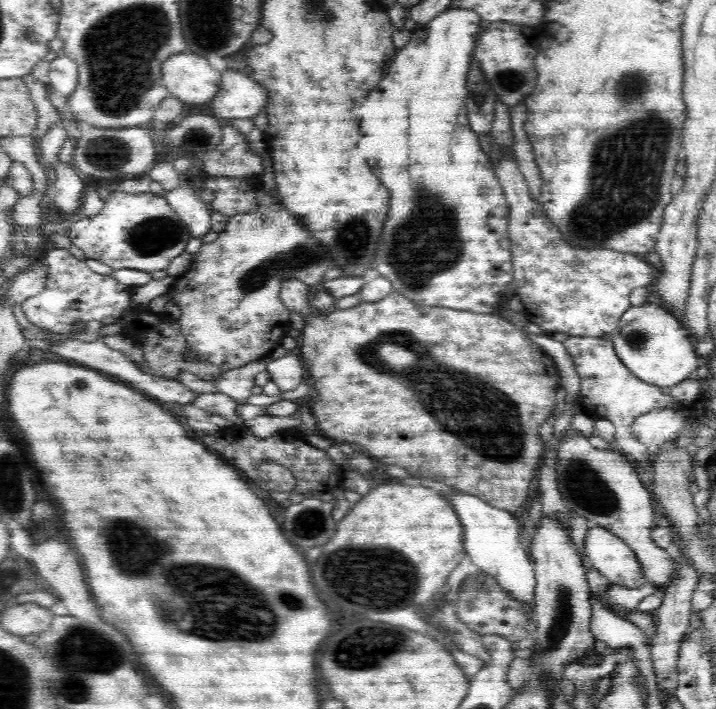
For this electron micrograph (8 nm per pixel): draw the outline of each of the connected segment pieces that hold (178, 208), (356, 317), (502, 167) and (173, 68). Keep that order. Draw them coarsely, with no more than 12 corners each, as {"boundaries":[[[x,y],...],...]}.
{"boundaries":[[[180,185],[165,192],[168,204],[202,238],[211,227],[210,204]],[[499,314],[306,322],[329,440],[519,514],[561,385]],[[512,151],[514,280],[546,334],[614,333],[653,265],[564,242]],[[181,52],[161,66],[169,94],[209,104],[222,75],[208,58]]]}

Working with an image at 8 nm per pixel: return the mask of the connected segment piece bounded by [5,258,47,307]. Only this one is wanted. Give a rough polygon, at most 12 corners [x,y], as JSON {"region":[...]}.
{"region":[[44,258],[11,278],[7,304],[18,306],[44,290]]}

